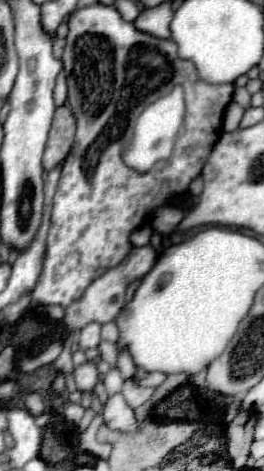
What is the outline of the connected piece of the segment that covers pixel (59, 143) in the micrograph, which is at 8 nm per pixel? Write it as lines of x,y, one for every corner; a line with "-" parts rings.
64,104
56,108
54,120
52,120
50,136
48,136
46,150
44,150
44,162
42,162
44,170
50,172
54,166
64,162
64,158
70,152
72,142
74,142
74,116
70,108

